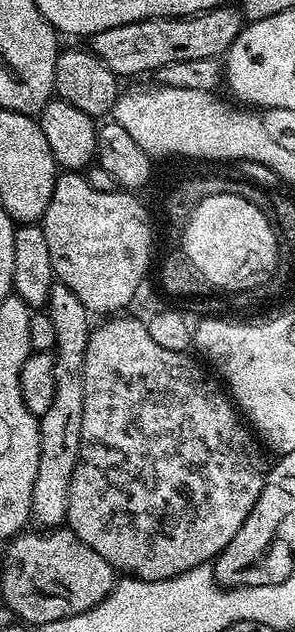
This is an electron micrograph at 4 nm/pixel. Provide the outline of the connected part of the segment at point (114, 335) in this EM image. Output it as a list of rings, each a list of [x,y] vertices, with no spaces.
[[[114,315],[103,320],[106,322],[99,329],[97,326],[88,339],[82,372],[84,383],[82,446],[78,452],[76,471],[72,475],[68,528],[77,537],[84,539],[84,543],[88,543],[88,547],[92,547],[96,555],[104,555],[104,559],[108,559],[110,566],[119,574],[139,581],[159,581],[180,575],[197,565],[213,562],[215,557],[222,554],[224,547],[232,543],[236,531],[244,527],[244,519],[248,519],[252,507],[256,507],[256,499],[260,499],[260,491],[266,482],[268,469],[267,466],[262,466],[262,457],[258,454],[260,445],[255,434],[240,416],[229,392],[205,368],[202,370],[190,358],[189,352],[167,351],[165,347],[160,347],[160,343],[156,343],[152,335],[148,335],[145,320],[137,321],[134,317],[122,316],[126,315]]]

